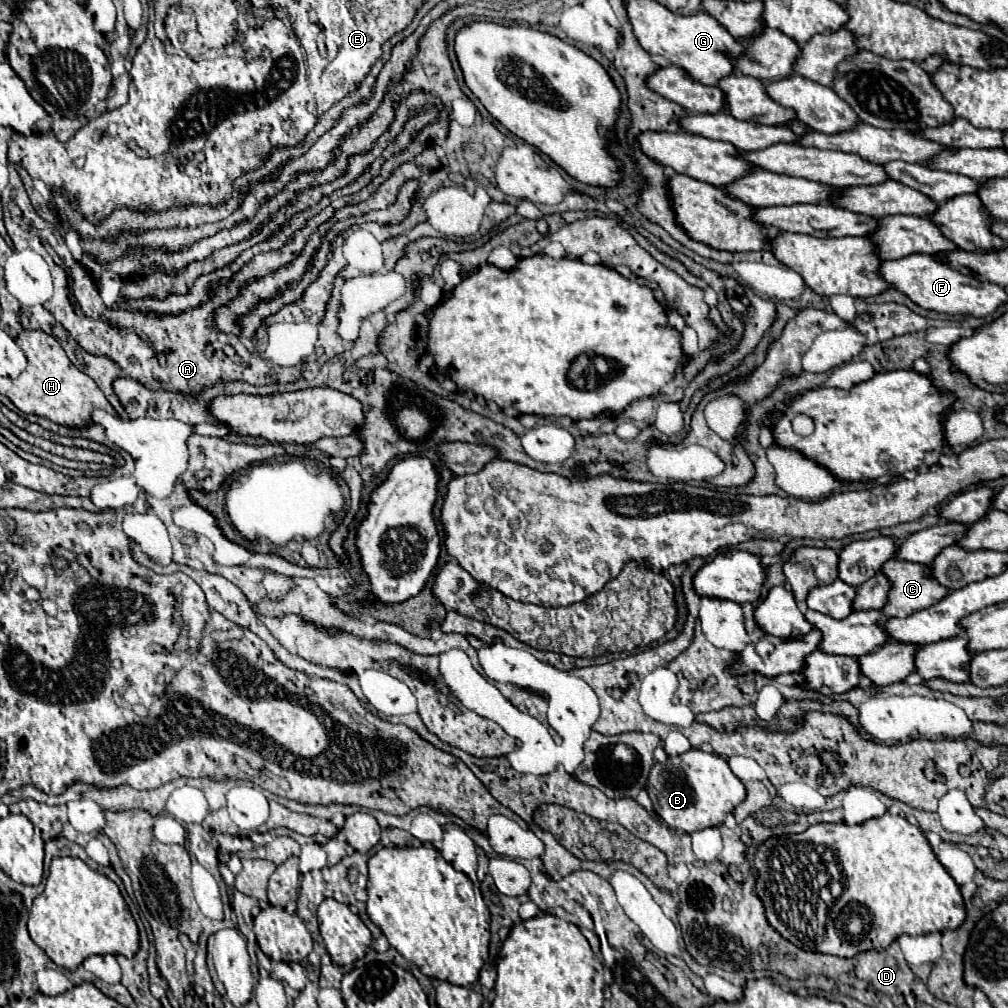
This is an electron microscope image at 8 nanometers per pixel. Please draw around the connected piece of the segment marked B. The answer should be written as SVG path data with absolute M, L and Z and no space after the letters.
M692 748L680 756L668 758L666 764L654 764L648 776L648 786L656 798L656 814L666 826L680 832L696 832L710 826L720 826L744 798L746 788L736 778L724 758L700 748Z

